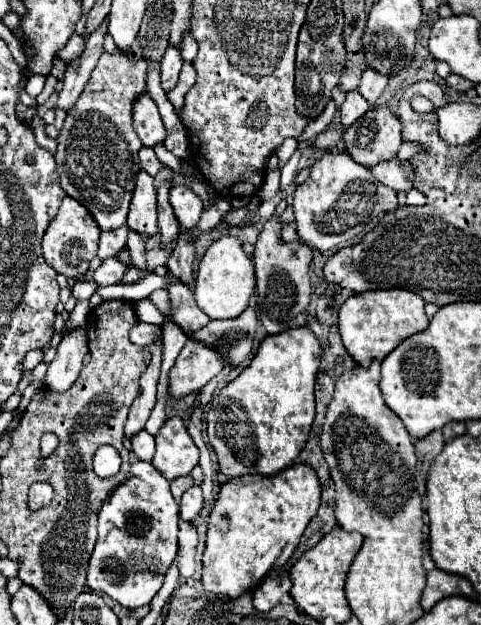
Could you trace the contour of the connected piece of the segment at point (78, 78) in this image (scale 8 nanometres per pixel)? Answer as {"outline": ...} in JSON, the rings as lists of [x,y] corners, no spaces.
{"outline":[[[104,17],[102,25],[88,37],[84,51],[80,53],[80,57],[76,57],[74,61],[70,61],[66,65],[66,73],[64,73],[64,89],[58,93],[58,107],[60,109],[70,109],[74,105],[74,101],[80,97],[84,85],[88,83],[88,77],[92,73],[92,69],[96,67],[96,61],[100,57],[100,53],[104,51],[104,37],[108,33],[108,17]]]}

